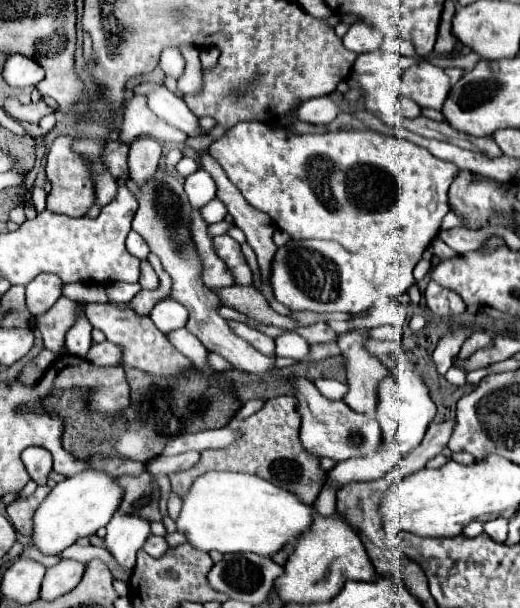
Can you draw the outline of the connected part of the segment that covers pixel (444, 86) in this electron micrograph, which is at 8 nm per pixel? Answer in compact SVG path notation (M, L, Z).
M419 60L415 66L403 70L401 74L401 94L417 102L425 108L441 110L447 94L449 94L451 80L443 72L443 68L433 66L427 60Z

